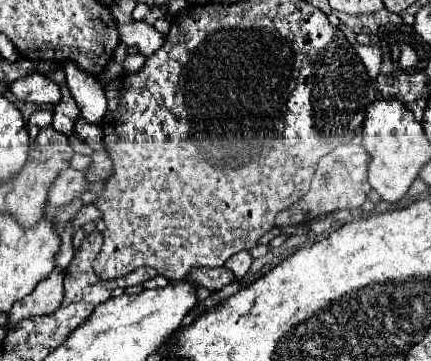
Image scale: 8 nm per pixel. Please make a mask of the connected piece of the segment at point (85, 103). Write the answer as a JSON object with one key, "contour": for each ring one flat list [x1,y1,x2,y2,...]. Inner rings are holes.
{"contour":[[63,62,63,72,67,78,69,92,81,108,81,116,91,124,101,124,107,112,107,98,103,86,97,82,95,76,81,71,71,62],[65,64,67,64,67,72,65,72]]}

